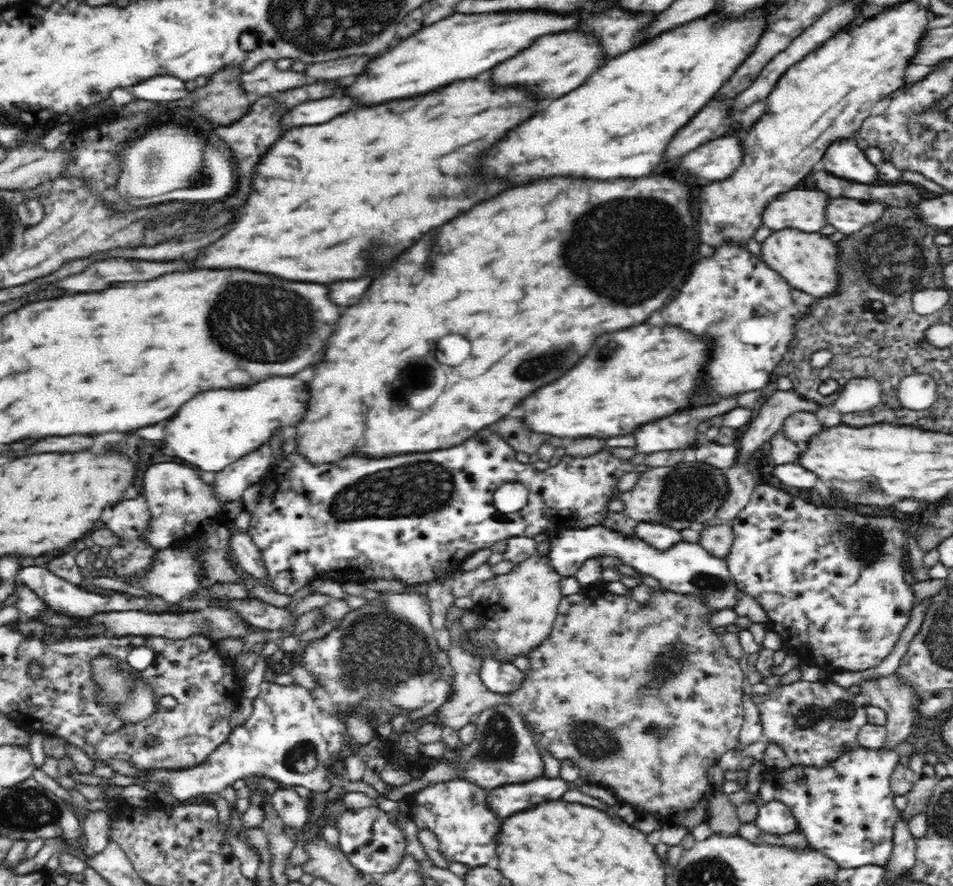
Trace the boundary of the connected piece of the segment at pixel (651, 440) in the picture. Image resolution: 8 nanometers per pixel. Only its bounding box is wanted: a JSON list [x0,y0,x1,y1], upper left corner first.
[633,397,738,455]

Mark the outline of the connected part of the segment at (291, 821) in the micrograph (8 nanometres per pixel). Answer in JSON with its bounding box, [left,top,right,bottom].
[270,786,309,828]

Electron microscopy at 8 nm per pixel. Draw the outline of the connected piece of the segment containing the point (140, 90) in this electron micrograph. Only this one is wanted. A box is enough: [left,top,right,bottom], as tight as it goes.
[132,76,186,102]

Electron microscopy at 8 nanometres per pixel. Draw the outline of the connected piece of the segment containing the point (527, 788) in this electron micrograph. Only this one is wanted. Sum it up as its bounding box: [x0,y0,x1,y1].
[488,776,570,818]

